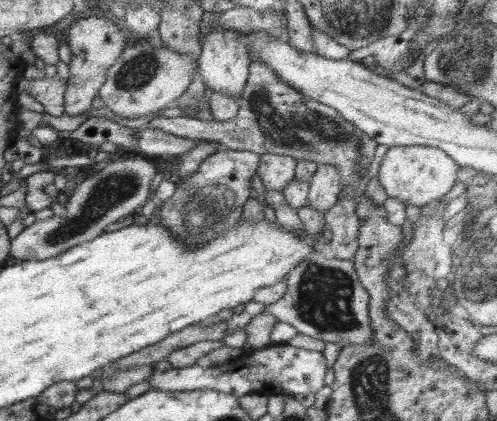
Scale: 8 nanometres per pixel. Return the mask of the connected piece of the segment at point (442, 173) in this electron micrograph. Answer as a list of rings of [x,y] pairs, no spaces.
[[[429,146],[390,147],[384,155],[379,168],[380,184],[384,187],[387,198],[397,198],[405,206],[418,206],[423,209],[434,200],[443,196],[457,182],[459,166],[444,152]]]

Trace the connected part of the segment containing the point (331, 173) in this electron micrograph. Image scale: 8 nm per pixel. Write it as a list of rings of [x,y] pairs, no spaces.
[[[317,165],[313,179],[309,182],[307,205],[310,210],[326,216],[326,212],[337,204],[342,189],[341,180],[340,171],[334,165]]]

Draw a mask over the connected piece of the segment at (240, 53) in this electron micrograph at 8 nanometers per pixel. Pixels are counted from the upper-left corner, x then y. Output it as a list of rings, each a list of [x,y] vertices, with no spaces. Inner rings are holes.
[[[212,29],[201,38],[201,55],[199,56],[199,73],[205,84],[213,92],[224,93],[237,100],[242,96],[248,80],[250,66],[249,52],[241,37],[234,29]]]

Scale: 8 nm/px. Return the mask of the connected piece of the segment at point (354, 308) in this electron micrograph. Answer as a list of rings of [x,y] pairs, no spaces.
[[[312,250],[300,265],[286,275],[284,296],[265,306],[264,312],[280,322],[291,324],[298,333],[335,343],[340,348],[348,344],[374,344],[374,331],[369,319],[369,294],[360,285],[351,261],[332,258],[325,250]]]

